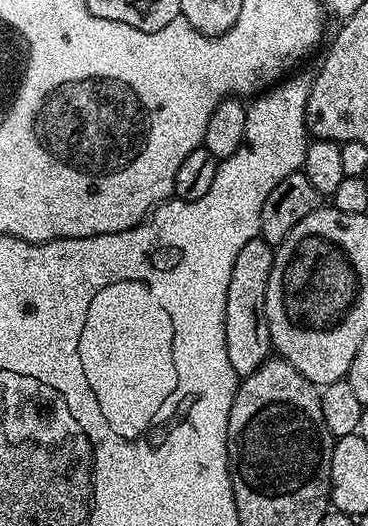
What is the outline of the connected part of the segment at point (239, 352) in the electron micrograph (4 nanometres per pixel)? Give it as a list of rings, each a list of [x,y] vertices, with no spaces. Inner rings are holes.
[[[258,236],[243,244],[239,256],[235,256],[235,265],[231,267],[231,284],[227,284],[225,309],[225,347],[227,360],[231,360],[231,368],[235,368],[238,379],[255,372],[274,353],[265,311],[267,280],[271,280],[274,253],[274,247]]]

